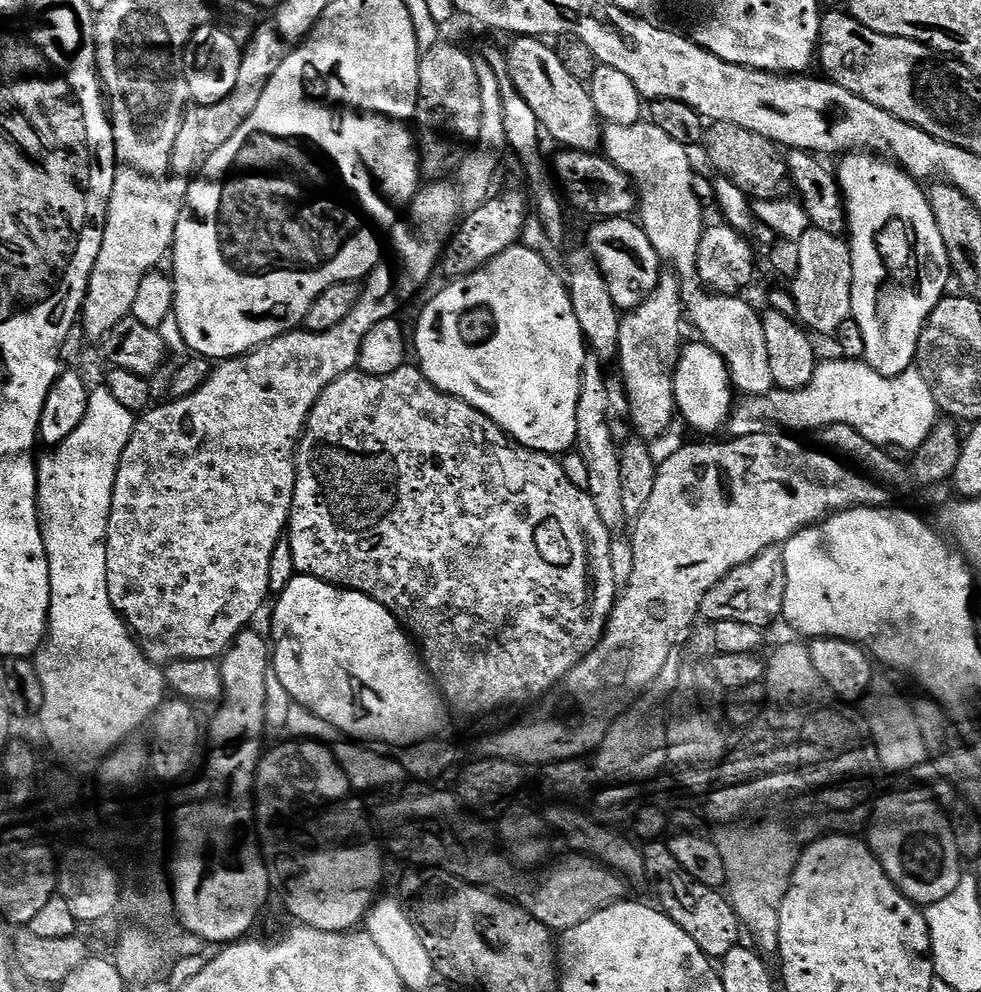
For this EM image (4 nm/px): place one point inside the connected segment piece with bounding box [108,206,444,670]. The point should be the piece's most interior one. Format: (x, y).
(204, 494)

